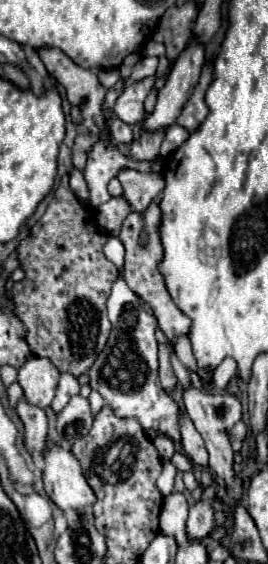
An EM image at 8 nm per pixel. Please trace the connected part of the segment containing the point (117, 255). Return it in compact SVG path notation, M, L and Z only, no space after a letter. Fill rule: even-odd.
M109 236L105 243L105 254L107 258L117 264L119 270L123 270L123 256L125 256L125 248L123 248L123 242L118 237Z

